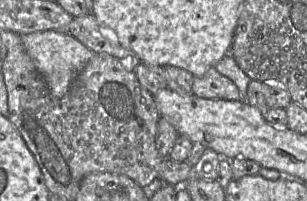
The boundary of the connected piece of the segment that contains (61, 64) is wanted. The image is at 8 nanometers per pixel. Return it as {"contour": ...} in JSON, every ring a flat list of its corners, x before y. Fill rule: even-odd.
{"contour":[[53,30,23,34,20,37,28,55,45,78,55,98,62,98,68,93,75,78,95,54,73,36]]}

